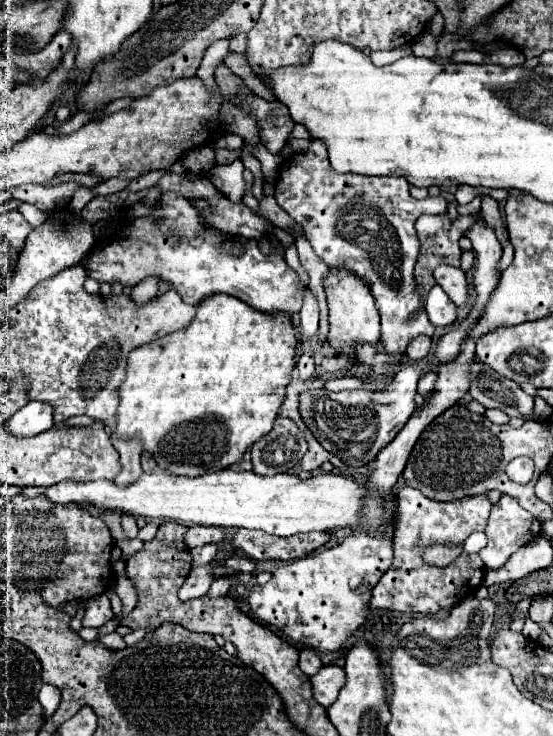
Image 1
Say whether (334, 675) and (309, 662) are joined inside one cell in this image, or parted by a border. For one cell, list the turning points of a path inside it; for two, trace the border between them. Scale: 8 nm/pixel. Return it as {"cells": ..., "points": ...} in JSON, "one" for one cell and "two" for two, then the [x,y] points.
{"cells":"two","points":[[310,677],[314,676],[315,673],[321,672],[321,669],[323,668],[324,664]]}

